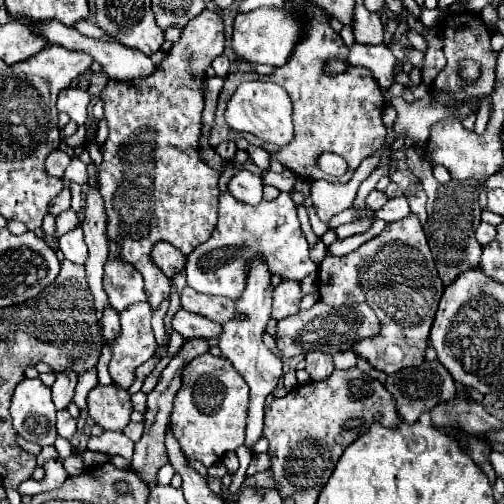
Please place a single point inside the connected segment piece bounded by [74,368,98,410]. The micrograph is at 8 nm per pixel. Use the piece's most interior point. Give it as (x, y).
(89, 379)

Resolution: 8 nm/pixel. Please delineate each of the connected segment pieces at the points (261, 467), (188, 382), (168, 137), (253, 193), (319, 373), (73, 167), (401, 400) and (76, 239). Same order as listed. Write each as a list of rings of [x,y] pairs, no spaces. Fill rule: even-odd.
[[[268,451],[253,456],[246,471],[247,477],[253,476],[256,472],[267,470],[271,465],[271,456]]]
[[[202,354],[184,368],[182,388],[174,398],[174,410],[170,416],[170,428],[182,444],[188,460],[200,460],[204,466],[216,464],[222,454],[242,446],[246,428],[246,400],[248,384],[234,372],[234,366],[226,358]]]
[[[204,10],[196,20],[190,20],[190,24],[184,26],[180,40],[174,42],[170,52],[166,52],[166,58],[150,76],[136,80],[110,80],[100,94],[108,124],[108,140],[100,148],[104,162],[98,180],[108,216],[108,238],[122,244],[122,258],[130,260],[130,264],[142,274],[146,296],[152,300],[152,310],[158,310],[158,306],[170,298],[170,278],[156,270],[156,264],[152,264],[150,258],[154,244],[164,240],[188,254],[208,240],[216,228],[220,174],[200,158],[200,120],[204,110],[206,68],[224,52],[224,42],[222,18],[214,10]]]
[[[242,170],[230,180],[228,190],[244,204],[258,204],[262,200],[262,176]]]
[[[308,352],[306,354],[306,370],[312,380],[326,380],[334,372],[332,356],[324,352]]]
[[[74,151],[75,157],[66,168],[63,178],[64,180],[66,178],[69,182],[78,182],[80,185],[84,185],[87,183],[88,173],[87,166],[77,159],[81,153],[82,152]]]
[[[438,360],[422,362],[418,368],[406,368],[402,372],[390,374],[390,376],[386,376],[384,386],[396,398],[398,412],[400,412],[402,420],[408,422],[408,424],[416,422],[422,414],[430,412],[434,406],[444,404],[444,402],[448,402],[450,398],[456,396],[456,382],[450,376],[450,372]]]
[[[78,226],[76,230],[60,236],[60,250],[64,252],[66,260],[70,260],[78,265],[83,265],[88,258],[88,248],[82,236],[82,228]]]

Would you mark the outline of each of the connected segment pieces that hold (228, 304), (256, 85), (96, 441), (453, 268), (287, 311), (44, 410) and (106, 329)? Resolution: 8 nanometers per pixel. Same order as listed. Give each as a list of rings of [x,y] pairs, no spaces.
[[[184,286],[182,290],[182,308],[218,322],[228,322],[238,316],[238,310],[232,300],[226,300],[224,296],[200,294],[190,286]]]
[[[242,82],[238,90],[232,94],[224,116],[230,128],[238,132],[254,134],[256,138],[276,144],[276,146],[286,146],[294,138],[292,104],[290,104],[288,92],[282,86],[272,84],[272,82]]]
[[[106,430],[102,436],[98,438],[90,438],[88,442],[88,450],[96,450],[96,452],[106,452],[110,456],[114,454],[120,454],[124,458],[132,458],[134,454],[134,442],[124,436],[122,432],[112,432],[112,430]]]
[[[414,148],[406,150],[406,164],[408,168],[418,176],[426,196],[428,196],[428,244],[432,250],[432,258],[438,270],[438,276],[446,286],[450,286],[460,274],[478,268],[480,264],[480,254],[482,254],[482,244],[476,240],[476,228],[482,222],[480,220],[480,206],[478,206],[478,192],[484,188],[484,184],[476,180],[466,180],[466,182],[456,182],[450,180],[448,184],[440,184],[432,176],[432,166],[426,158],[416,154]]]
[[[288,280],[288,282],[278,284],[274,288],[274,302],[272,302],[270,316],[274,320],[282,320],[286,316],[292,316],[294,312],[300,310],[300,300],[302,300],[300,282]]]
[[[24,378],[14,390],[10,404],[14,430],[40,446],[54,444],[56,432],[56,408],[52,402],[50,388],[42,384],[40,378]]]
[[[106,308],[104,312],[104,318],[102,318],[102,332],[104,332],[104,338],[108,342],[116,340],[118,334],[120,334],[120,320],[118,320],[118,312],[114,308]]]

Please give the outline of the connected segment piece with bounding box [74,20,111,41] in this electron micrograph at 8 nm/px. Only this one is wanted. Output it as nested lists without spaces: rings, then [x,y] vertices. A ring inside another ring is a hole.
[[[86,20],[78,21],[74,28],[78,30],[82,35],[88,36],[90,38],[96,38],[104,41],[111,41],[110,36],[108,36],[103,30],[96,27],[93,23],[88,23]]]

